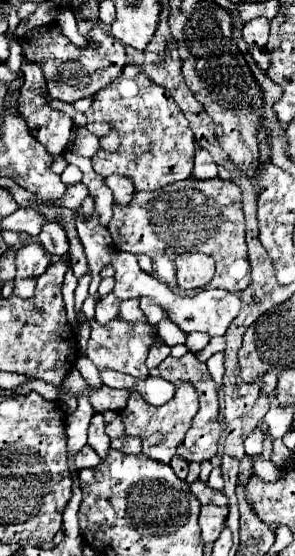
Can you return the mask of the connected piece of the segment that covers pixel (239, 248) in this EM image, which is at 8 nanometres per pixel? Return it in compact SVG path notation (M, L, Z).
M193 177L185 181L171 183L155 193L135 193L131 203L121 207L113 205L113 215L108 229L113 229L113 245L121 251L129 251L133 255L149 255L153 259L153 271L157 277L171 287L177 295L195 295L193 291L181 291L175 283L175 257L177 253L205 253L215 261L215 275L209 287L227 289L227 291L243 291L249 285L249 261L247 261L247 245L245 245L245 219L241 205L241 189L233 181L223 181L219 177L207 181L195 181Z

